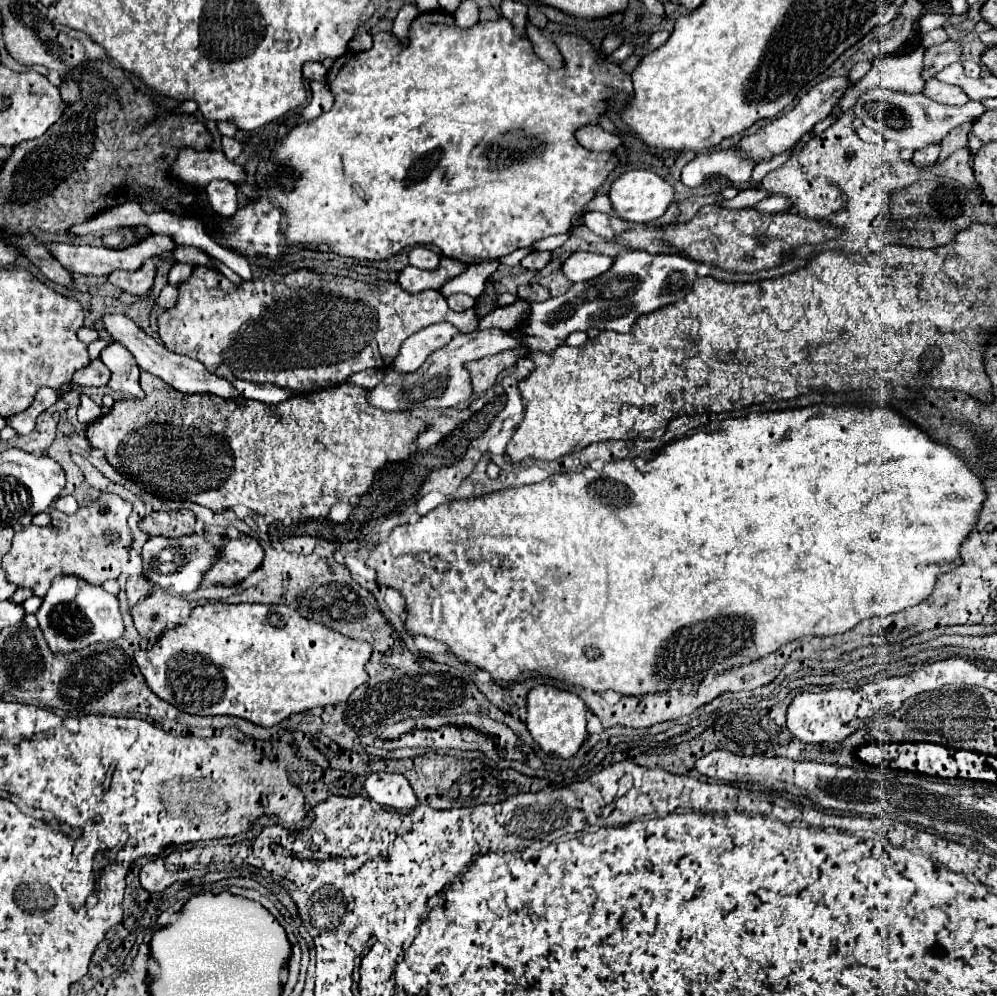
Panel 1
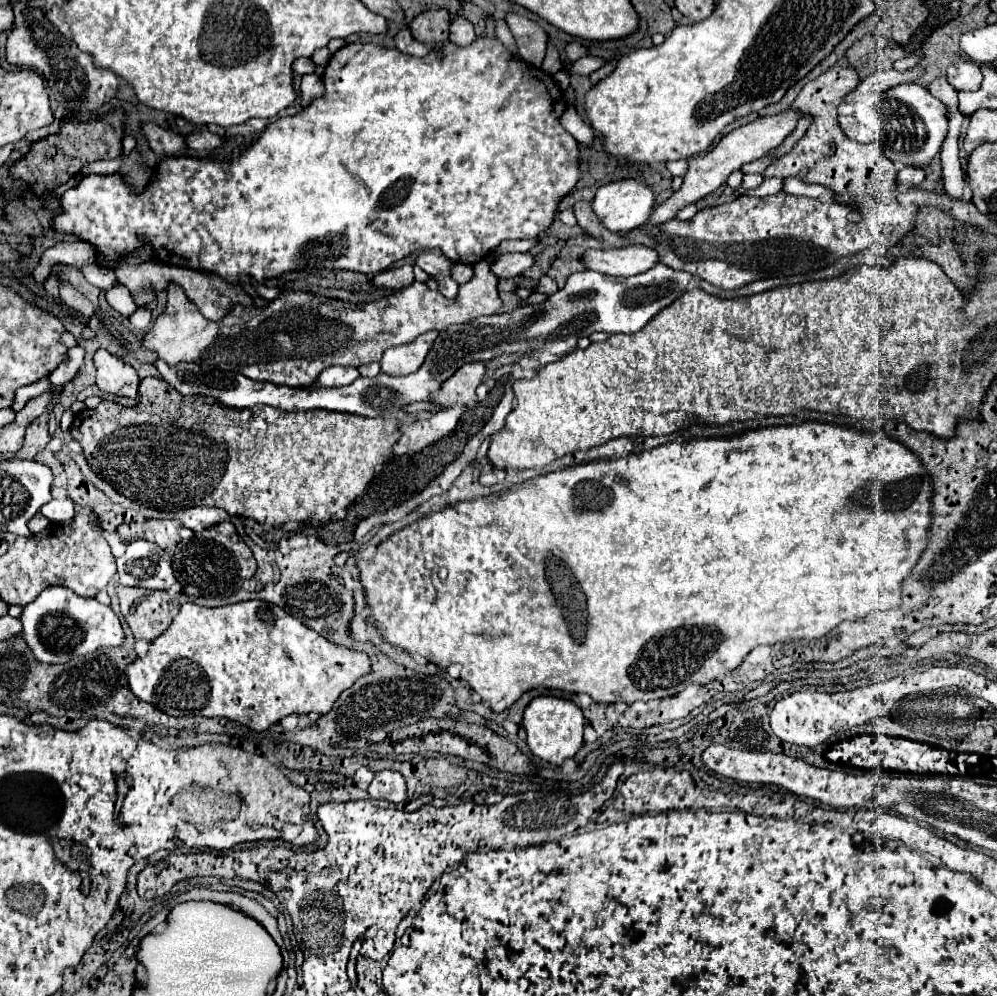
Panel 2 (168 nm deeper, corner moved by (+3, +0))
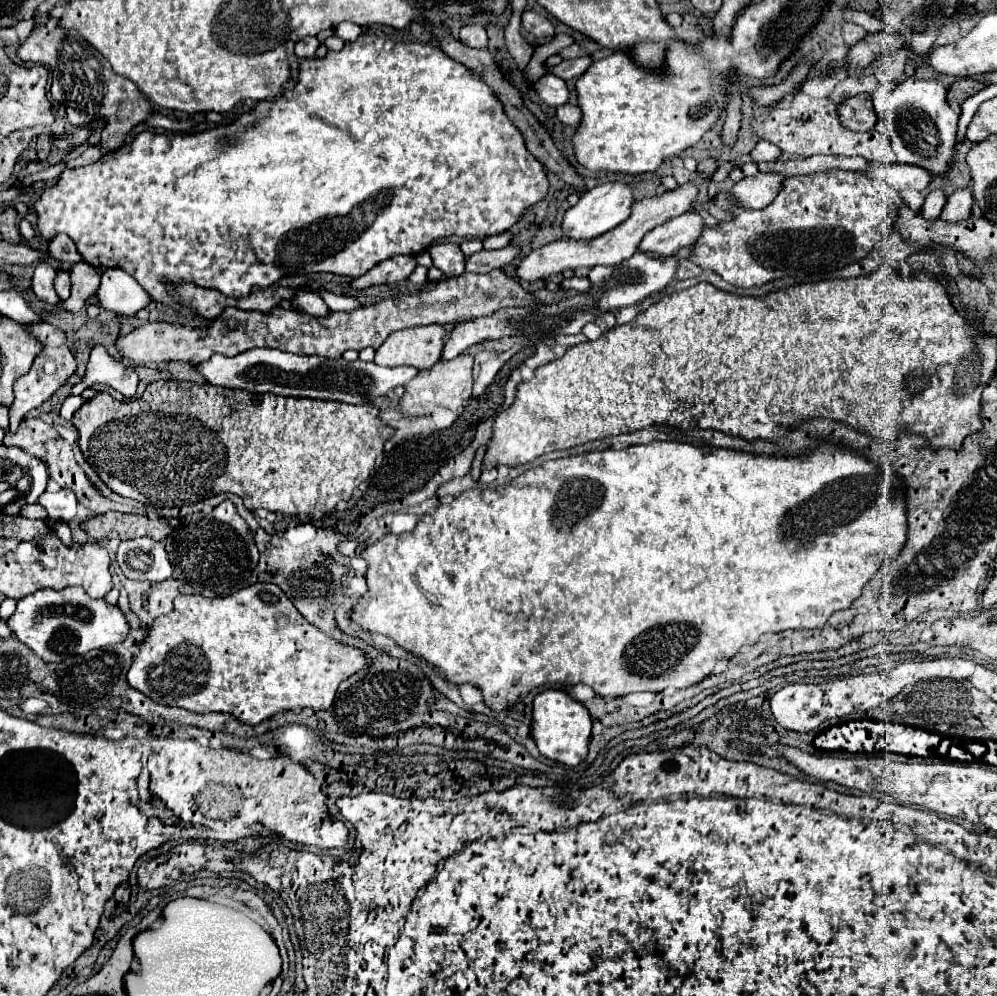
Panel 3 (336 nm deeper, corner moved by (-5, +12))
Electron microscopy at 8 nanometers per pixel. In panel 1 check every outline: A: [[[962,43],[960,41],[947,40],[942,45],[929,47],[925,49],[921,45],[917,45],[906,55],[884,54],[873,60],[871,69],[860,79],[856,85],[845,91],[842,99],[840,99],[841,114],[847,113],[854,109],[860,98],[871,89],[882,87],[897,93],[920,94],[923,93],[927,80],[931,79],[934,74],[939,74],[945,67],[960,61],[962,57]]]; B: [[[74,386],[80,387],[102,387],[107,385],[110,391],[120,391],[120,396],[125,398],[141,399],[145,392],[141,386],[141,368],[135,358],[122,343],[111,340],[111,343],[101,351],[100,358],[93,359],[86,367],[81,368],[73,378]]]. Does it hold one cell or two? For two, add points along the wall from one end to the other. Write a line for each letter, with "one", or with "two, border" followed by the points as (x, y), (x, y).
A: two, border (925, 49), (922, 75), (926, 80)
B: two, border (100, 358), (110, 374), (107, 384)

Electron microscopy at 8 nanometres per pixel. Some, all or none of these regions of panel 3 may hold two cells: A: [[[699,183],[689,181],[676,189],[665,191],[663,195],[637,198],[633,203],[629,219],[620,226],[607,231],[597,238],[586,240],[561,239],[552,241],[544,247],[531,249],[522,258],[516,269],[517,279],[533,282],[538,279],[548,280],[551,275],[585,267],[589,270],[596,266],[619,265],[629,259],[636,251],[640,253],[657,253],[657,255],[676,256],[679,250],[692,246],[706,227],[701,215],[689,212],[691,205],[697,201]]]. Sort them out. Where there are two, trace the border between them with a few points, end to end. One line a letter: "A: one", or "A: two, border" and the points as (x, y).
A: two, border (688, 212), (674, 215), (653, 227), (638, 243), (638, 250)

